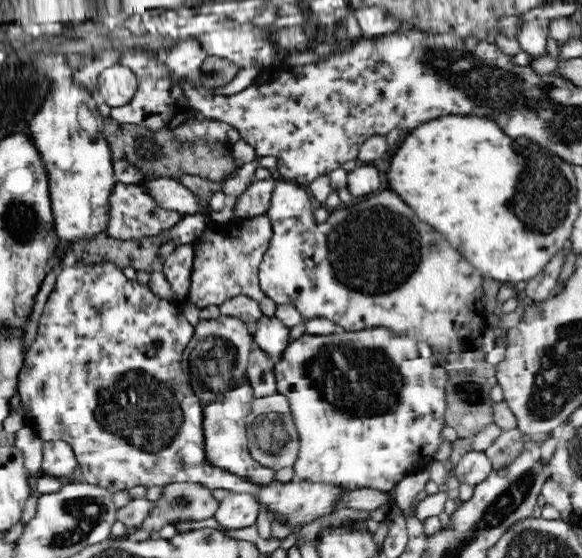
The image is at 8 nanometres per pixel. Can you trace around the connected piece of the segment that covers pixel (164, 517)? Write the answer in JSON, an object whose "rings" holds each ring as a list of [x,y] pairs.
{"rings":[[[170,482],[159,487],[159,496],[152,502],[141,527],[158,538],[156,533],[164,525],[194,519],[202,521],[213,517],[219,501],[212,496],[212,490],[202,482]]]}

